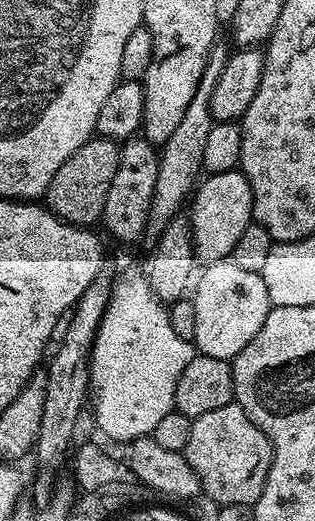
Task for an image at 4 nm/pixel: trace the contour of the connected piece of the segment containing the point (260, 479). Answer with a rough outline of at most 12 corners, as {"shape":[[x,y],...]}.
{"shape":[[236,402],[185,450],[215,505],[254,505],[274,451]]}

